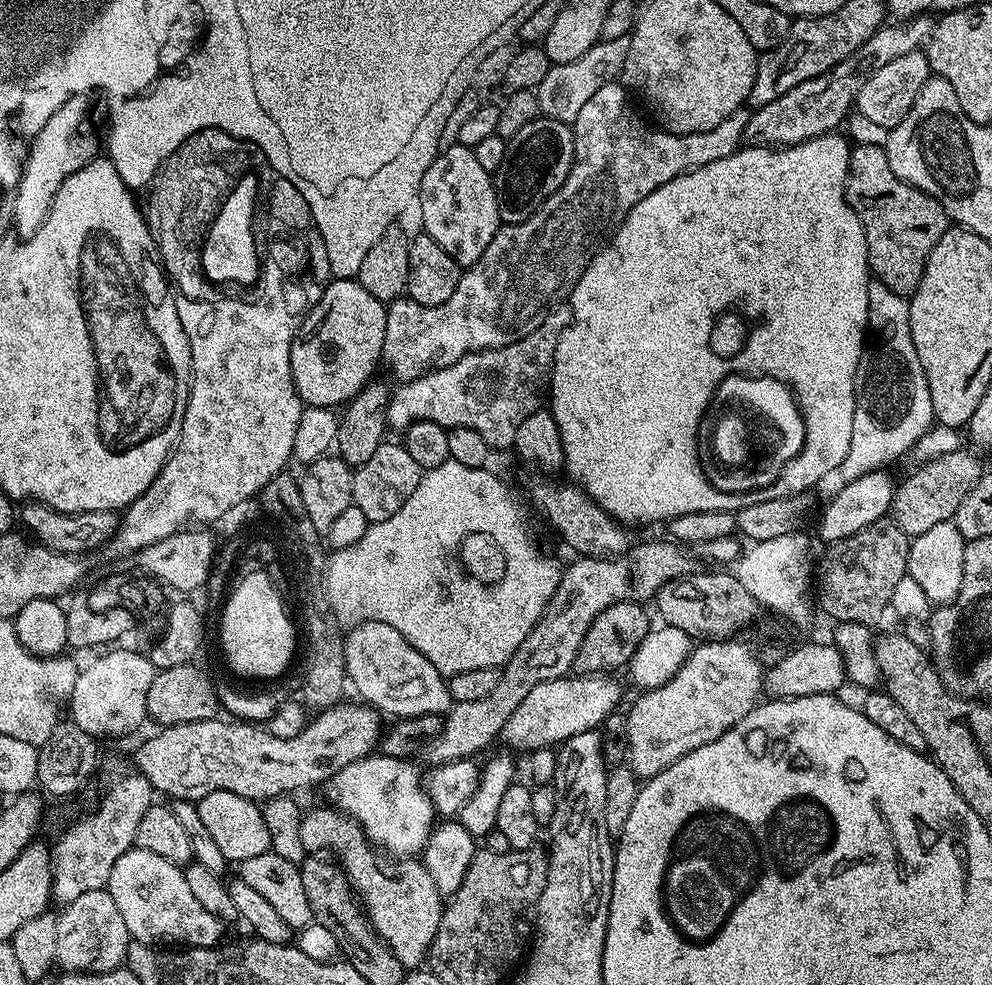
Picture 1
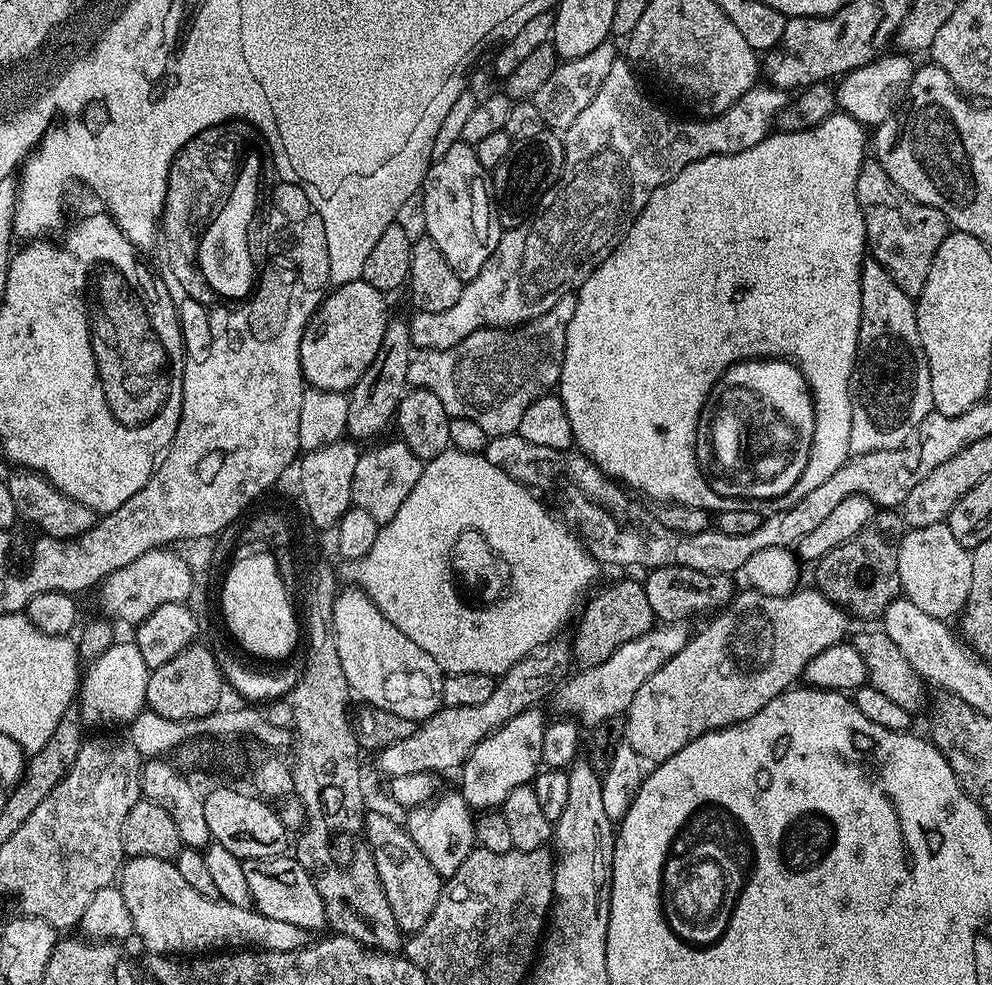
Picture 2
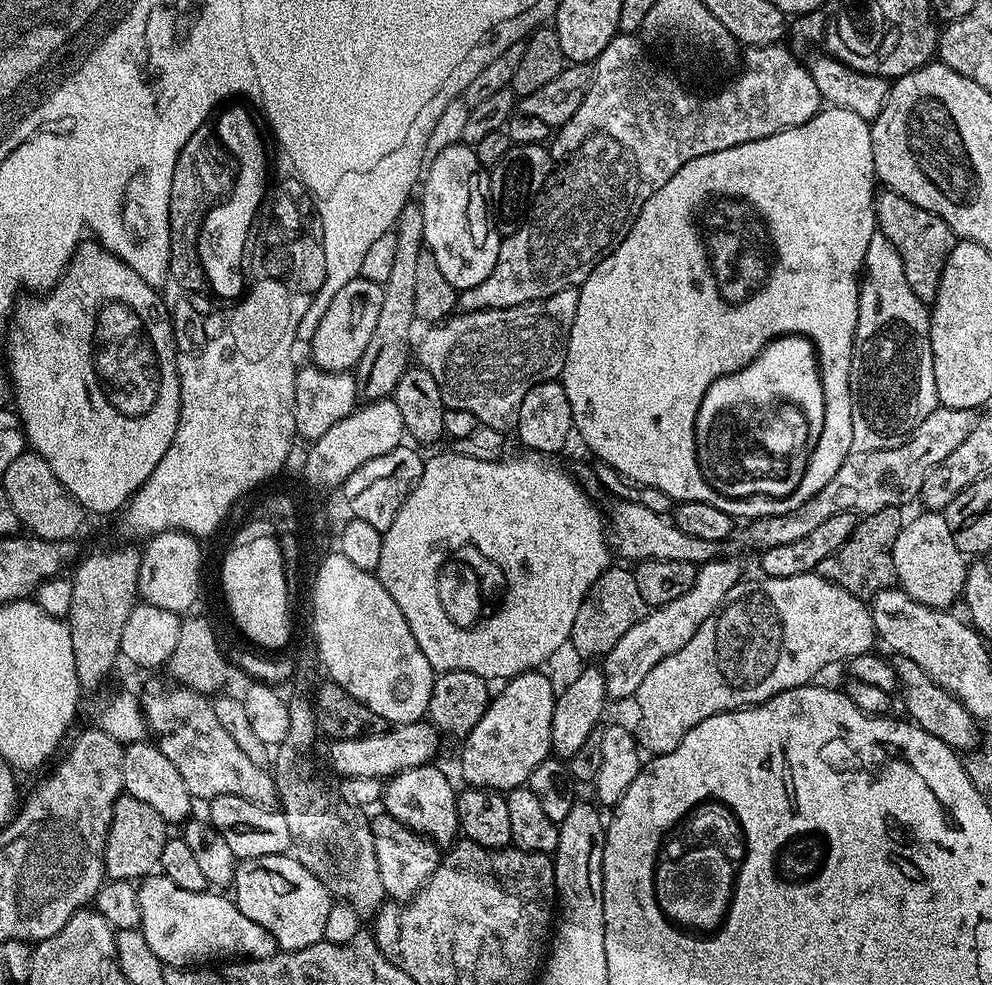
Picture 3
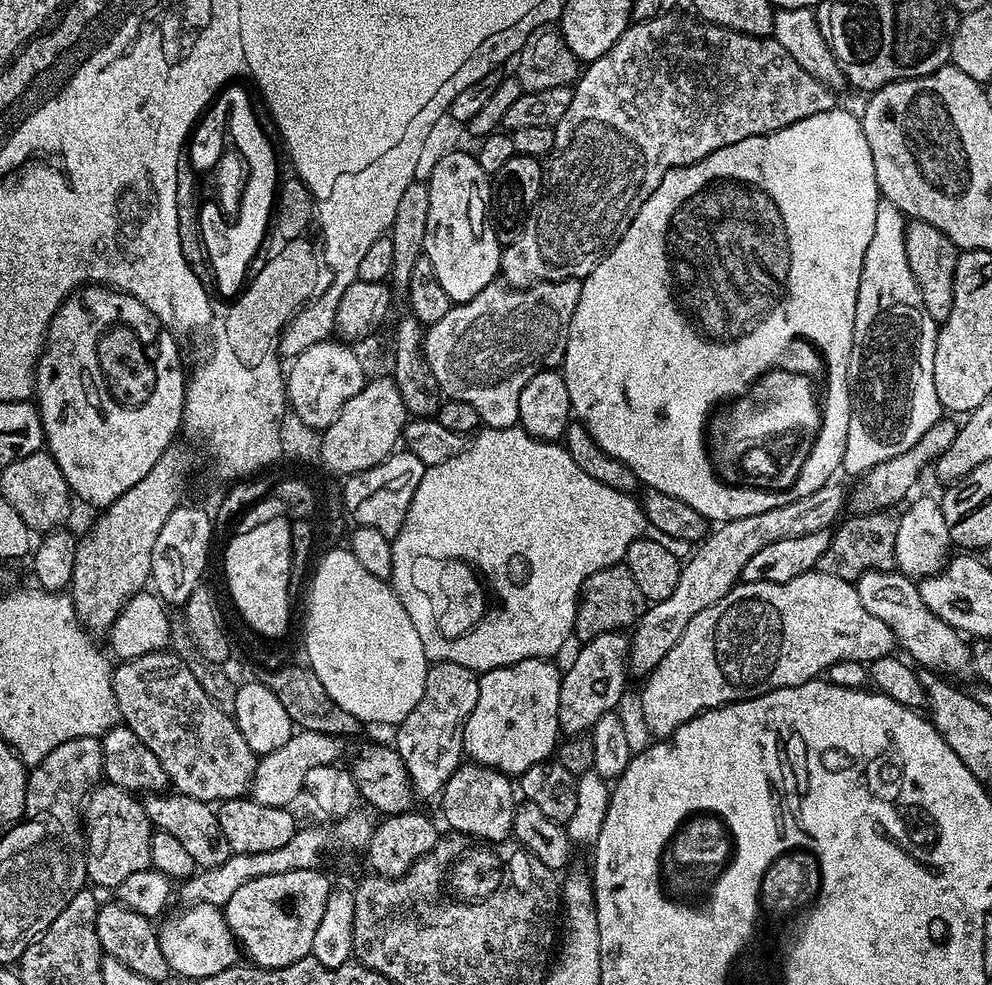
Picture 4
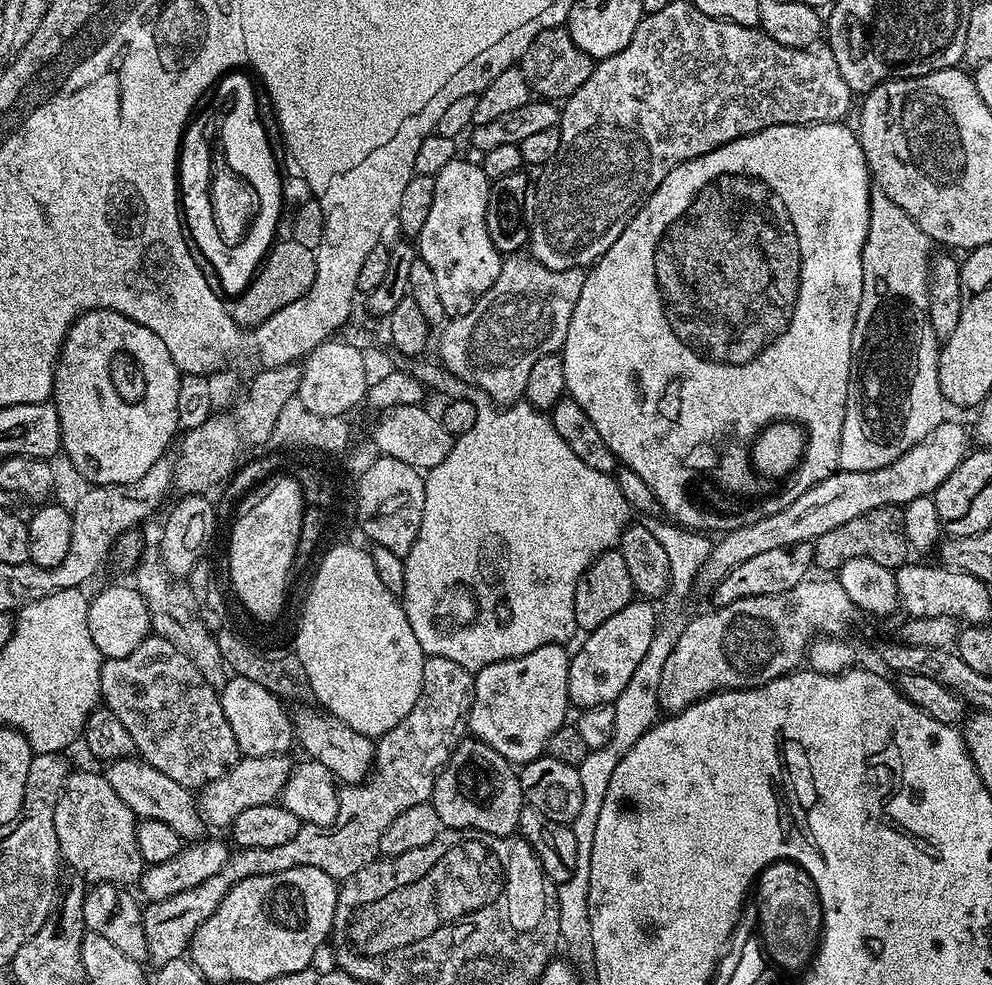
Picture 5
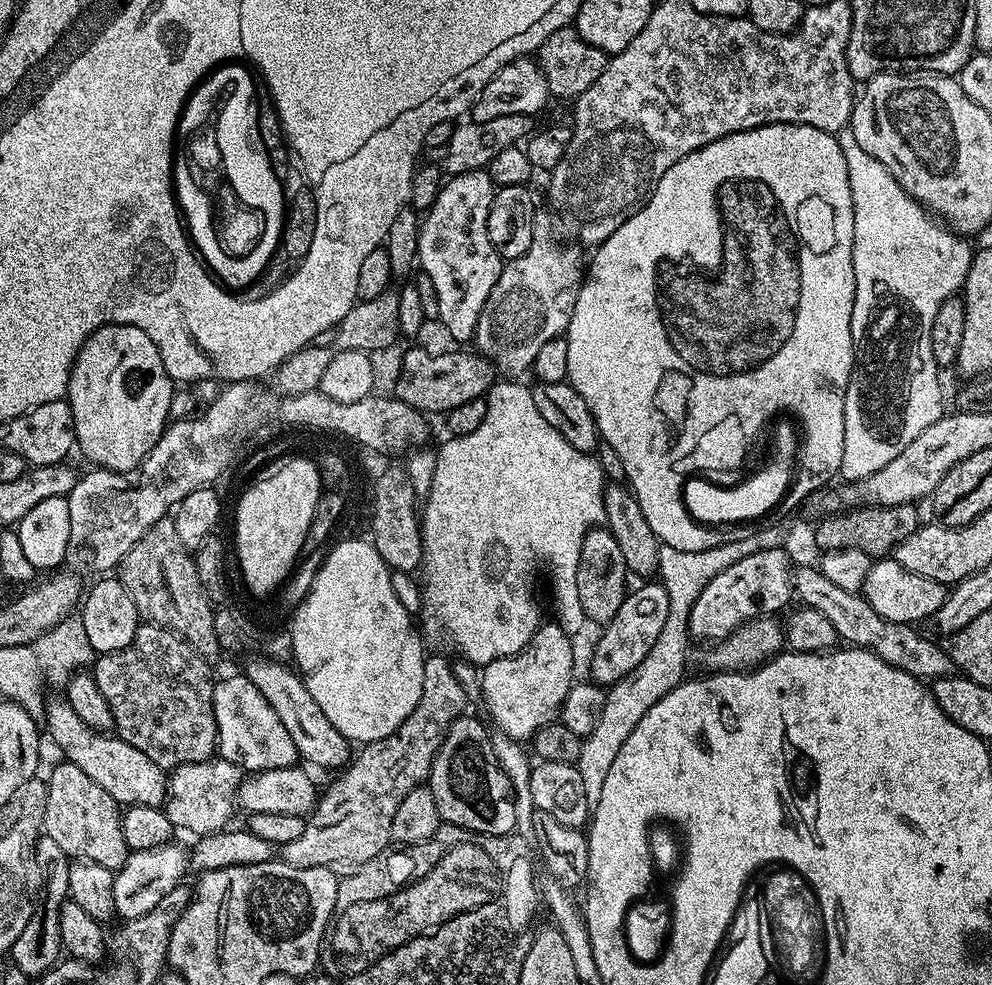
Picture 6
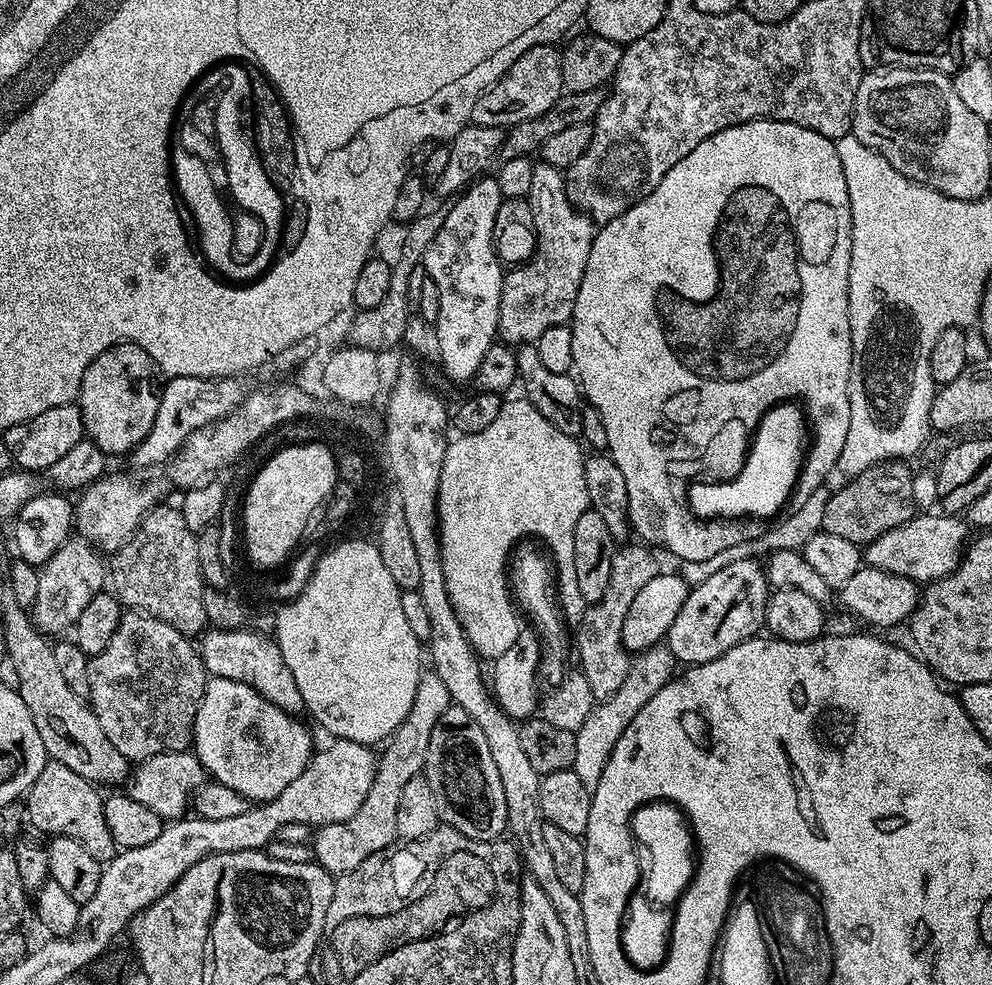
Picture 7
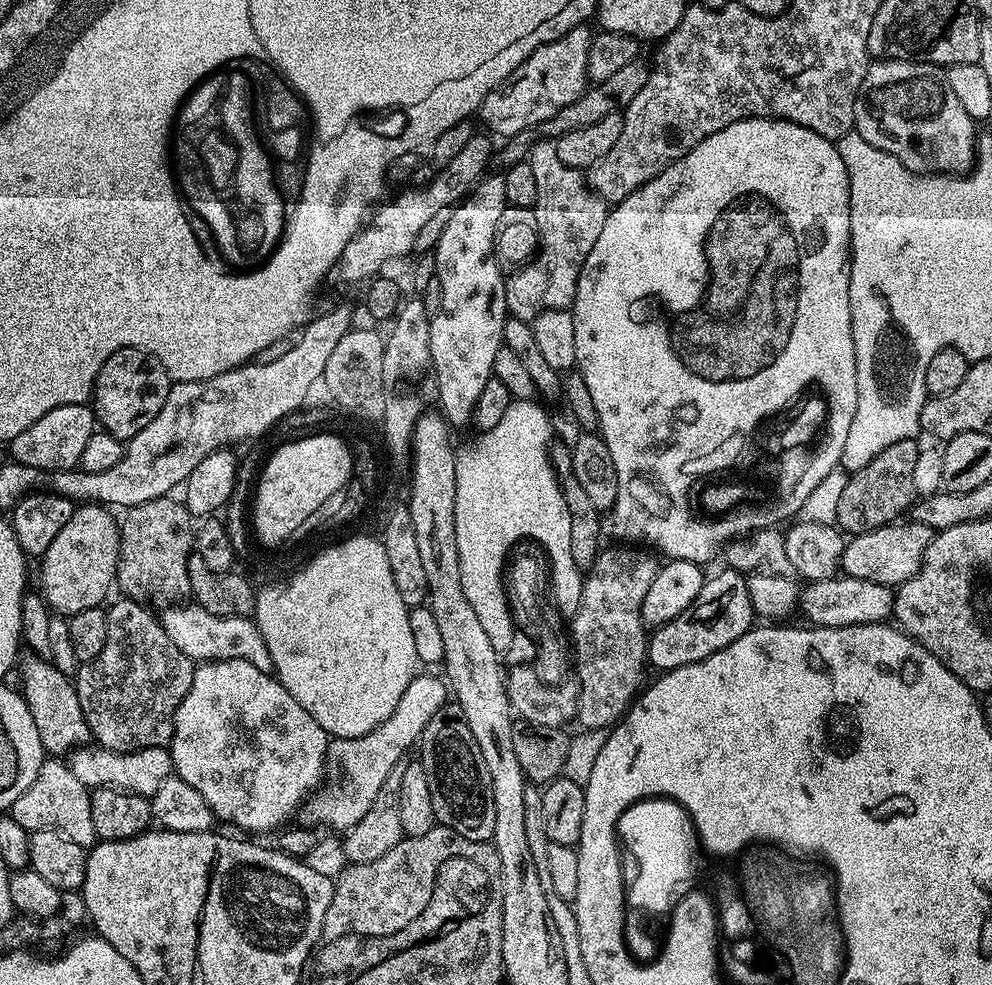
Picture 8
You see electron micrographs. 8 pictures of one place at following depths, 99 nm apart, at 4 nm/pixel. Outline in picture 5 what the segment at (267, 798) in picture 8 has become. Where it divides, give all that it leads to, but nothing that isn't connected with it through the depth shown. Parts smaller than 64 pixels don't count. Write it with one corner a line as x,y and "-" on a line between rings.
233,675
228,683
219,689
219,693
222,714
226,714
226,722
230,722
230,730
234,730
234,738
244,756
279,756
287,753
288,747
293,747
292,718
285,701
281,700
279,696
270,694
270,690
258,686
258,682
250,682
250,678
242,678
237,675

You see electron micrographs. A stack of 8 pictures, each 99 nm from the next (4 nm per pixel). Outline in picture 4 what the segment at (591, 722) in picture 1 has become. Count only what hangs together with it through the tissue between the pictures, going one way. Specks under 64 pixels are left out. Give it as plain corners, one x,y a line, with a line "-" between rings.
833,482
786,506
774,506
774,510
766,510
763,514
750,514
750,518
725,520
713,527
699,547
683,561
680,581
678,586
674,586
674,594
645,607
644,615
631,629
629,673
633,677
648,677
658,662
670,654
674,642
682,638
682,630
686,630
690,618
694,618
694,614
702,614
706,606
714,606
718,598
725,596
740,580
742,566
746,566
746,562
750,562
750,557
758,554
762,546
770,546
770,542
782,542
782,538
802,538
802,534
814,534
823,528
831,529
841,519
840,511
845,511
845,508
846,488
839,482

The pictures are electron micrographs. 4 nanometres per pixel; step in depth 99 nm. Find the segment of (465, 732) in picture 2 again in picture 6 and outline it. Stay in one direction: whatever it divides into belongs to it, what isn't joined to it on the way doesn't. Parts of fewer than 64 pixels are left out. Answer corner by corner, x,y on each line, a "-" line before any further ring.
219,758
190,762
171,769
168,779
168,794
162,805
170,818
173,829
185,828
193,832
193,837
209,836
212,832
222,832
229,827
228,819
232,816
232,808
237,807
236,791
245,780
243,768
234,766

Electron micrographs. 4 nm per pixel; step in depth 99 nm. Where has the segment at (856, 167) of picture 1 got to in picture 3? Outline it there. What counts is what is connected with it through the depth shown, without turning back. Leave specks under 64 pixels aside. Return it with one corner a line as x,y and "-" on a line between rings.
881,191
874,203
877,229
886,238
890,238
894,250
898,250
902,258
902,270
906,270
906,282
910,282
910,290
914,290
914,294
918,294
924,304
931,305
942,278
942,266
946,266
946,258
954,243
950,226
946,226
946,222
942,222
942,218
930,210
914,206
914,202
902,198
902,194
897,192

